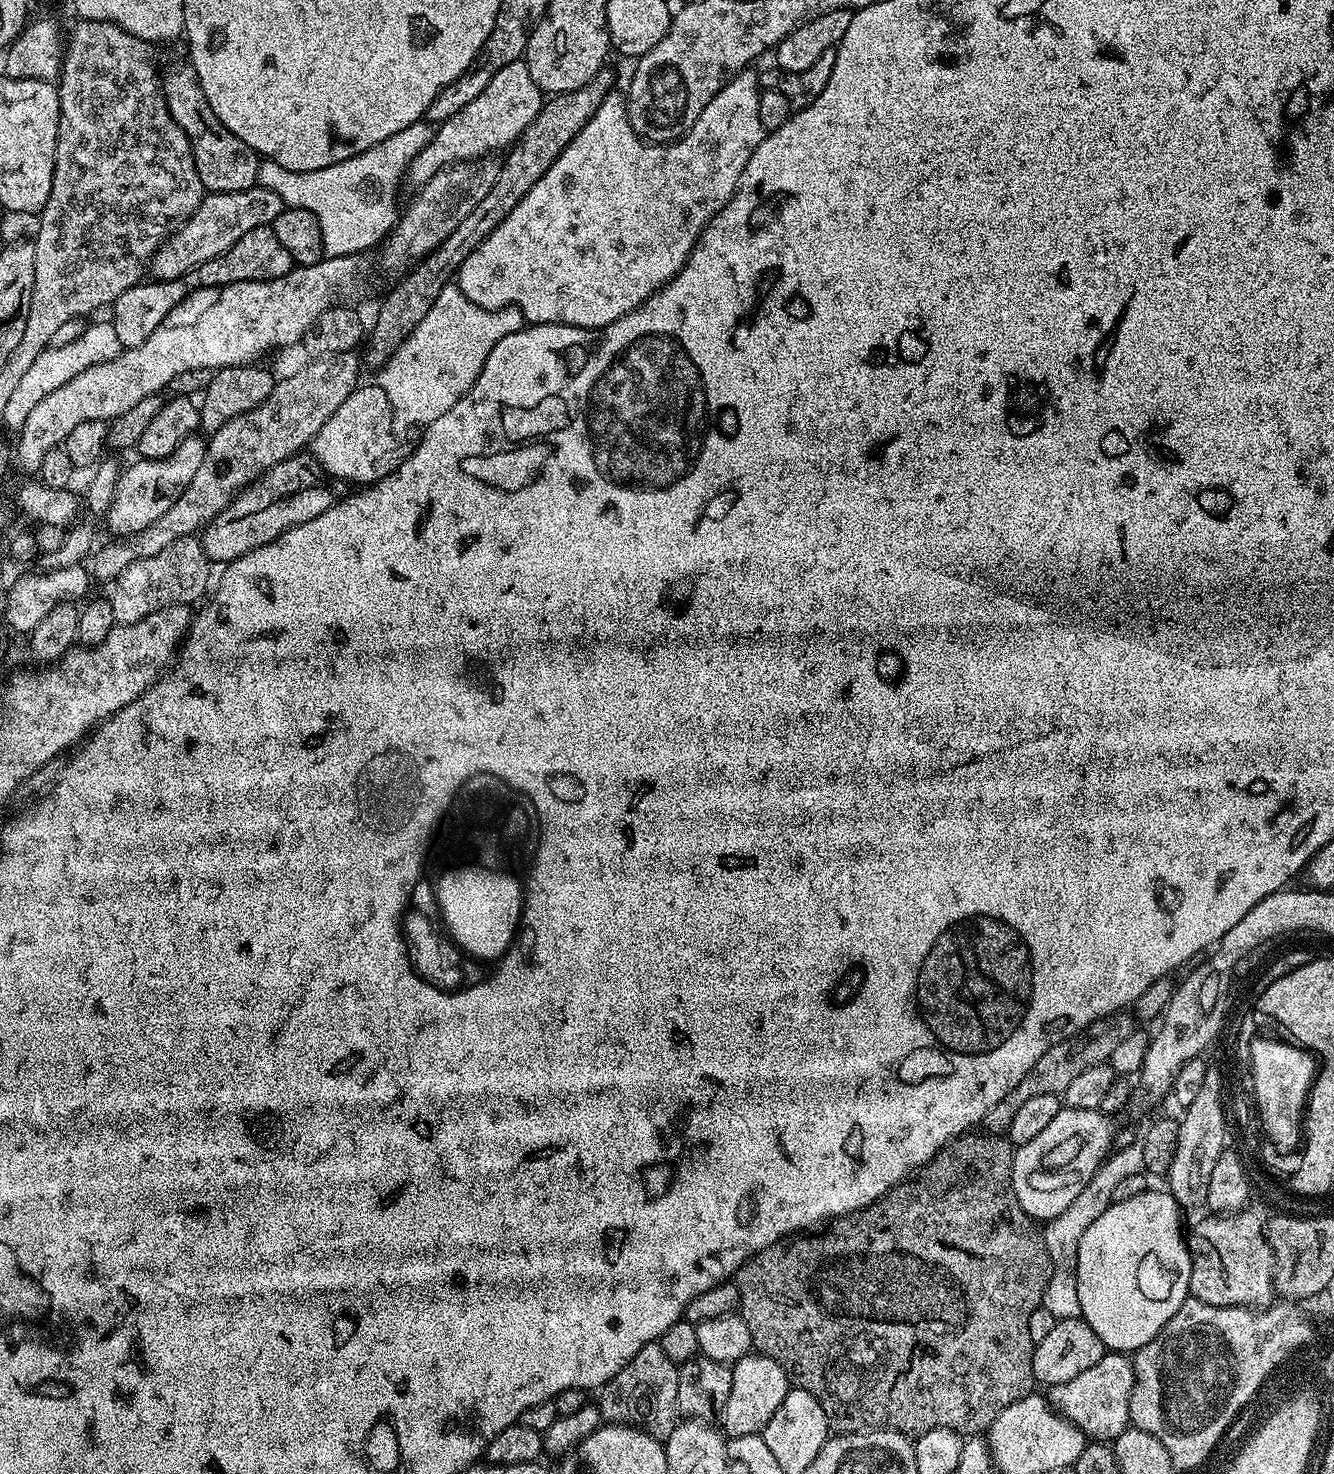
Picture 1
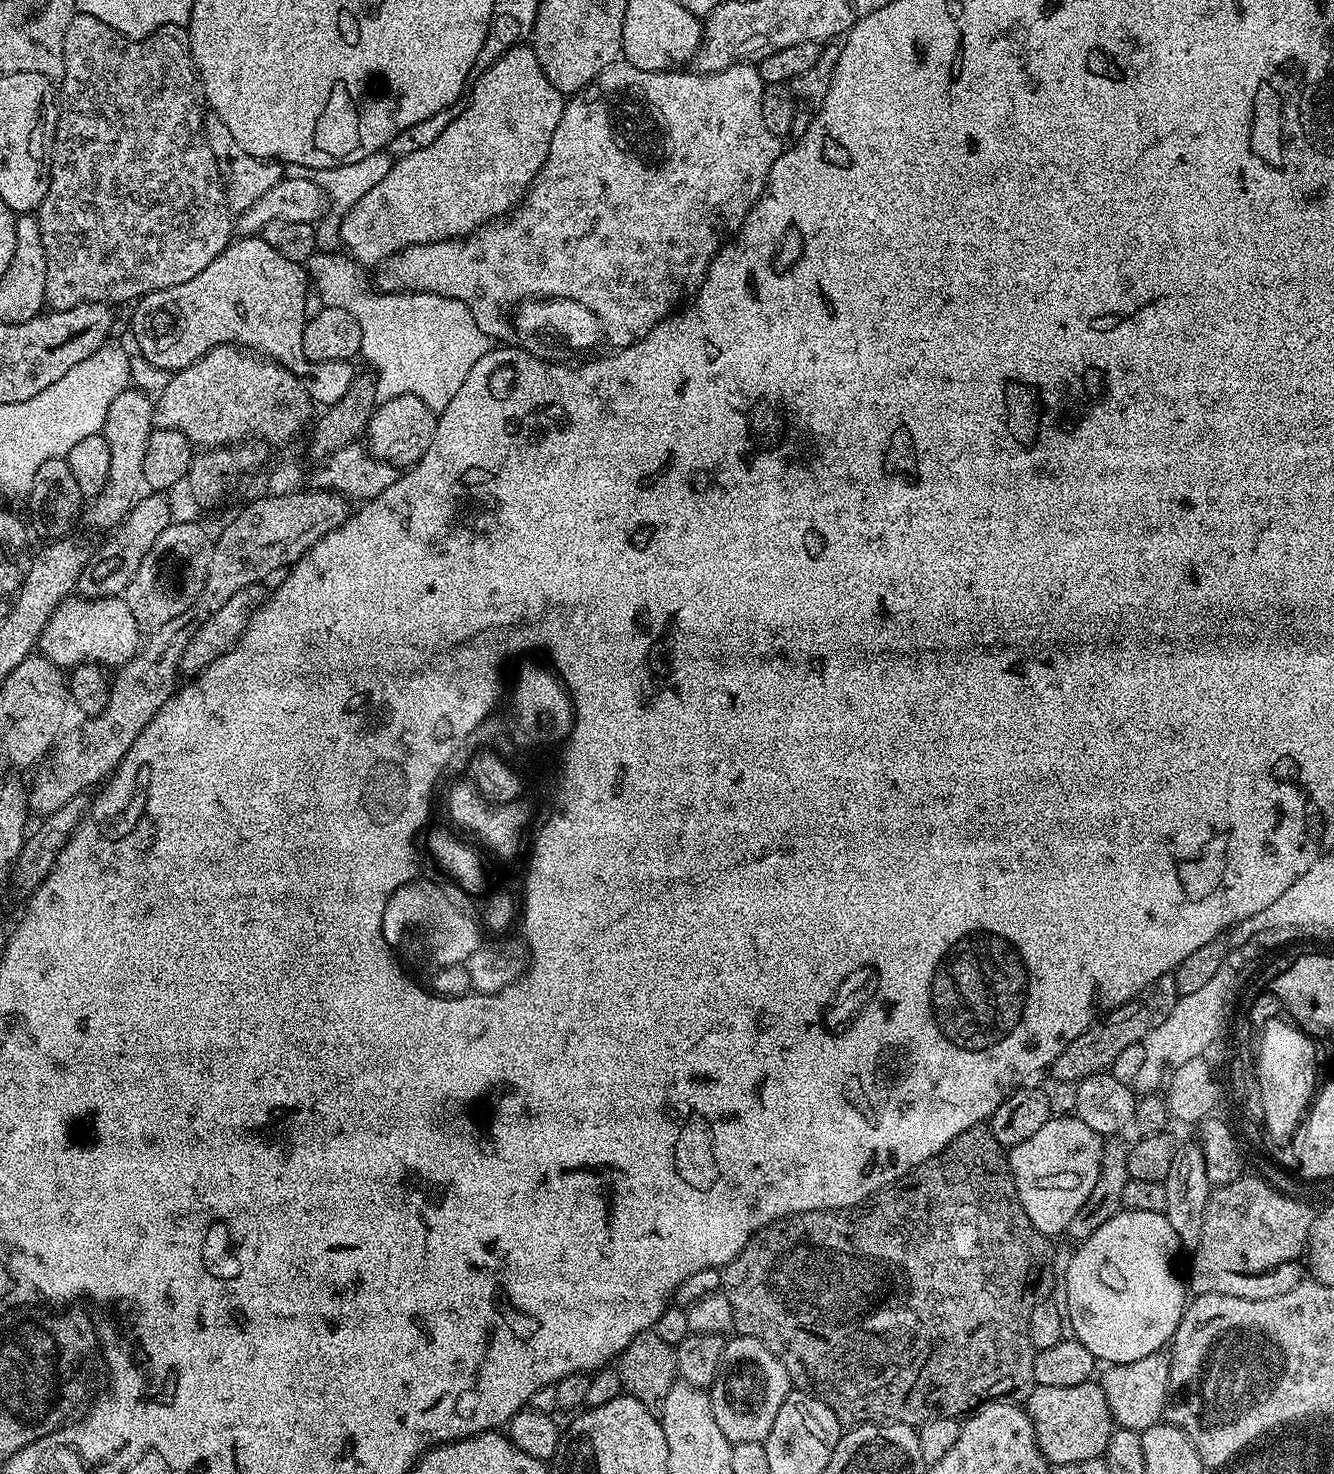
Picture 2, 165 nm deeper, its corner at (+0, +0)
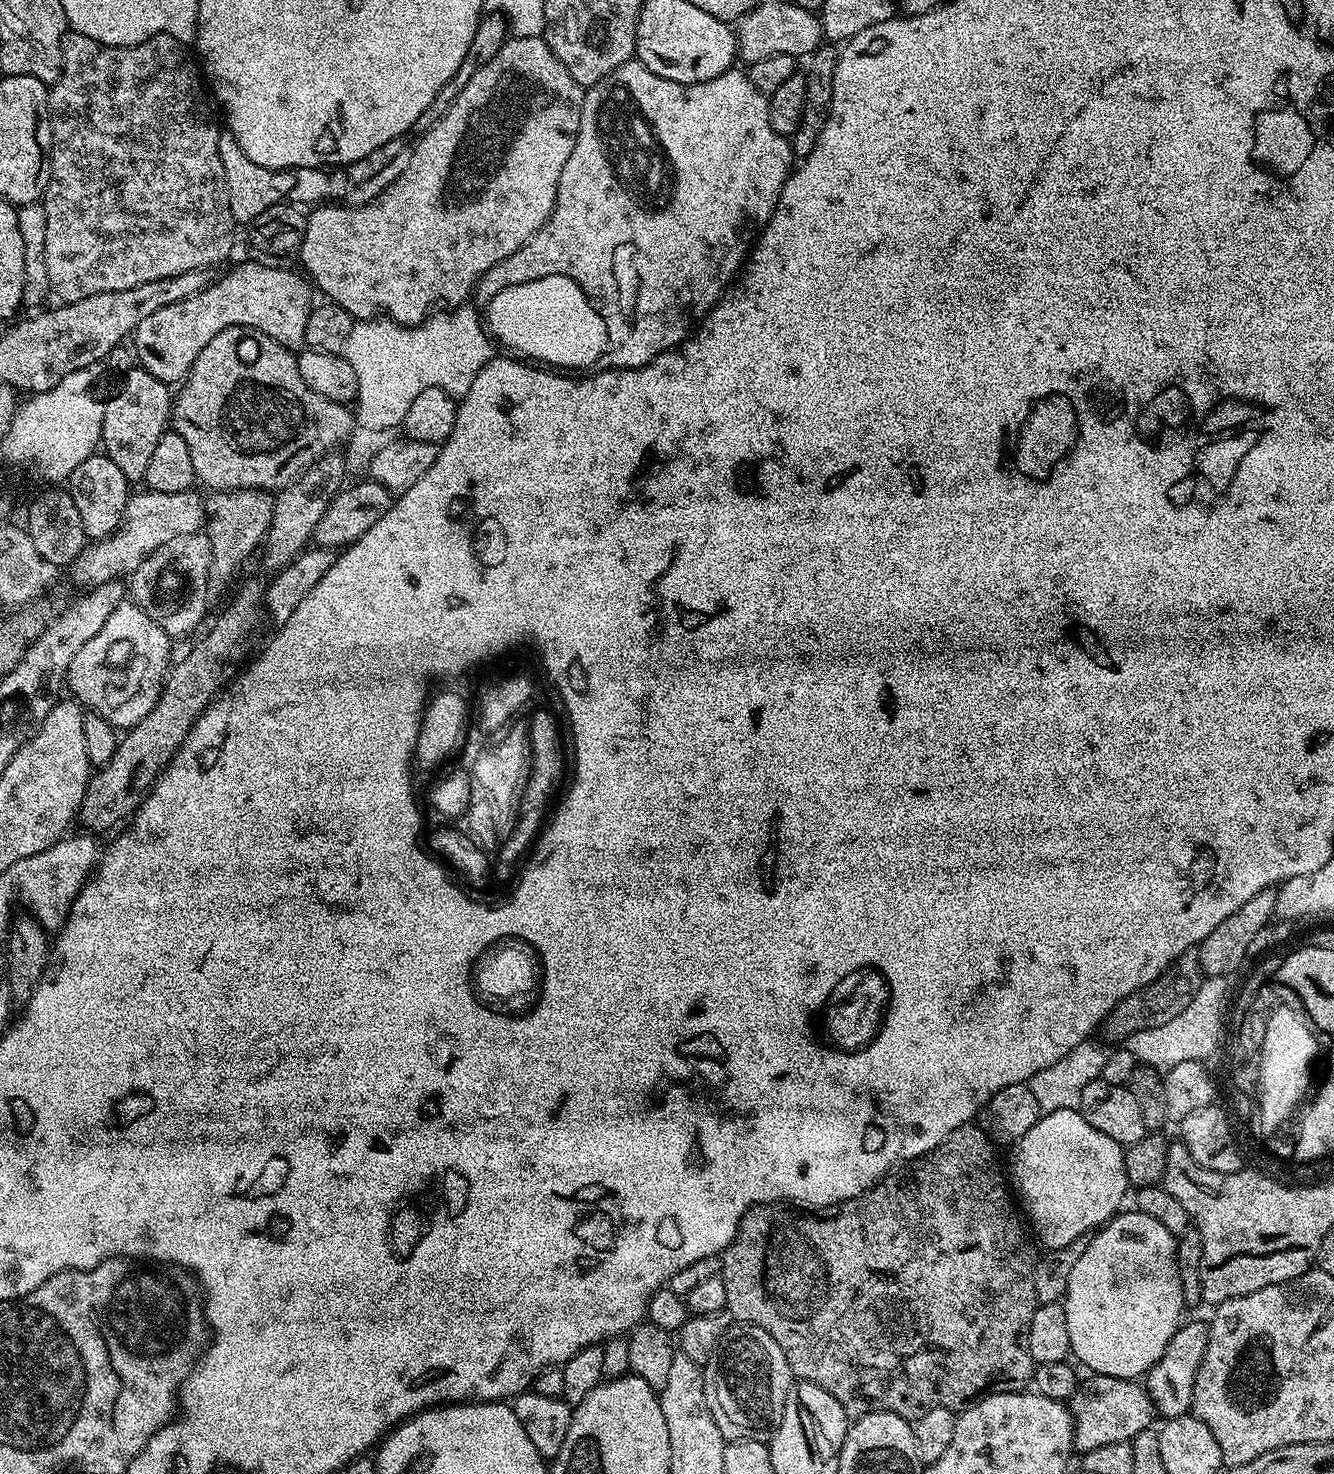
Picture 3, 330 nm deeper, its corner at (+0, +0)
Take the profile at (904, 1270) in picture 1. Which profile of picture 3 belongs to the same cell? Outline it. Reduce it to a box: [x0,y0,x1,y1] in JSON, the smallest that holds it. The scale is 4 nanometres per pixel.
[720,1122,1038,1422]

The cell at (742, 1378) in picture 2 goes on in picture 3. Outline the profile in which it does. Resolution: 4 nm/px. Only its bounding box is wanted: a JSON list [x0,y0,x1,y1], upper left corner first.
[704,1324,794,1441]

